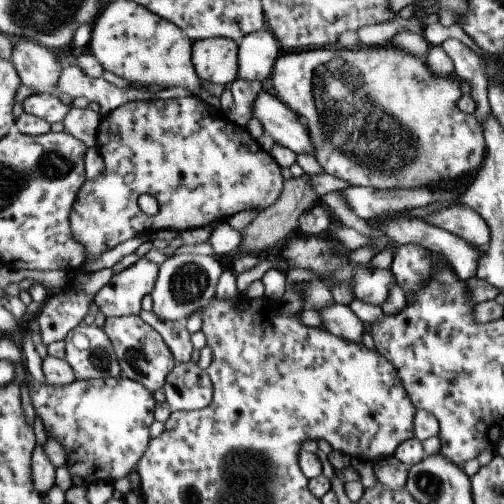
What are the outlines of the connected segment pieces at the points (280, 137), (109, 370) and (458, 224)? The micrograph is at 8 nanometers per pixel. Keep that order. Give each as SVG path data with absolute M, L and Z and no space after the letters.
M261 90L253 104L253 116L261 120L273 141L291 148L297 154L311 154L314 144L307 136L305 123L277 95Z
M81 323L67 335L66 359L79 379L119 378L122 368L110 336L102 327Z
M451 204L447 208L427 214L422 219L428 221L431 226L446 230L473 246L484 248L489 242L489 228L485 220L467 206Z

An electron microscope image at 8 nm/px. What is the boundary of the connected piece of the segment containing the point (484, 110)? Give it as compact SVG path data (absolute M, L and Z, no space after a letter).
M447 38L439 46L451 59L457 79L467 82L469 95L475 102L475 120L481 126L490 112L486 95L485 62L455 38Z

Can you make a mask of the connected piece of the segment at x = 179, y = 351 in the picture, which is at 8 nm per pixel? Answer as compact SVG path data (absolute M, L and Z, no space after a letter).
M142 310L141 317L146 320L166 340L167 346L174 353L177 363L188 363L194 353L191 333L187 330L185 322L165 322L155 311Z

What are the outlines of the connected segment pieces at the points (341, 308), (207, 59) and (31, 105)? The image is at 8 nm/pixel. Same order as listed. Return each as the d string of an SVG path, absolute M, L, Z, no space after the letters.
M329 304L321 308L318 314L321 327L327 332L343 337L343 340L351 341L353 344L362 344L361 336L365 332L362 321L351 312L348 305Z
M230 38L194 41L195 70L205 83L229 87L239 79L239 43Z
M33 93L22 102L23 110L45 120L51 124L63 122L71 106L65 104L58 94Z

